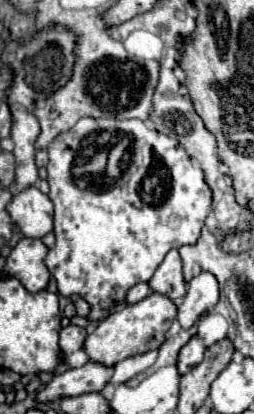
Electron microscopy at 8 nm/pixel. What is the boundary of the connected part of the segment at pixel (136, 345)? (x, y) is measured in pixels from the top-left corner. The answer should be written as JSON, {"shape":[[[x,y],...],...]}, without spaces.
{"shape":[[[152,293],[146,299],[142,299],[140,303],[134,305],[124,305],[122,309],[110,313],[106,319],[102,319],[96,327],[94,333],[90,333],[84,341],[84,351],[88,355],[88,359],[92,363],[100,363],[104,367],[114,367],[116,363],[152,351],[152,349],[160,349],[162,343],[166,341],[166,331],[170,329],[170,323],[176,317],[176,307],[174,303],[160,295],[160,293]]]}

